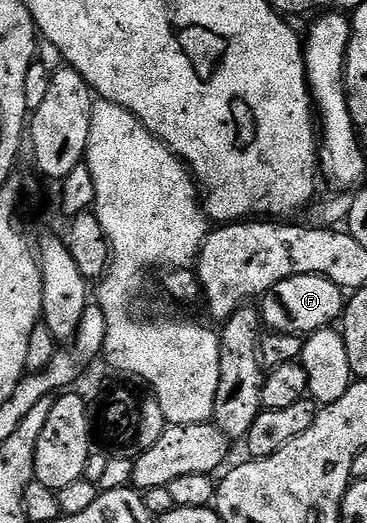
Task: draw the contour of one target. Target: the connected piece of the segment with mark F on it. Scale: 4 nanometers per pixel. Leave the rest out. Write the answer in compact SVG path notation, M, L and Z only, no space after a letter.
M294 275L266 293L258 308L263 324L271 332L311 335L339 322L344 316L345 304L345 290L340 289L330 279L322 275Z

